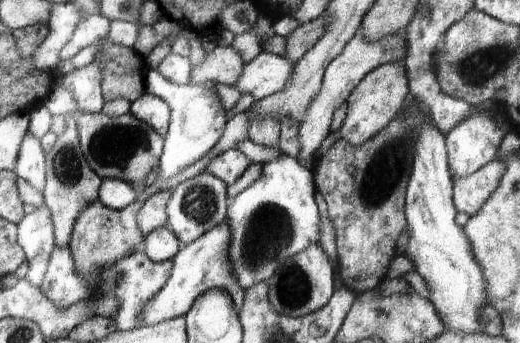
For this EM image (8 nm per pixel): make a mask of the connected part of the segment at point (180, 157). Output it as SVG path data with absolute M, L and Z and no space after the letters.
M149 70L145 76L145 92L159 96L172 109L168 134L164 137L164 152L161 155L161 171L158 176L162 180L170 180L204 159L220 142L228 124L228 112L222 105L218 92L214 90L214 82L179 85L168 82L157 70Z

